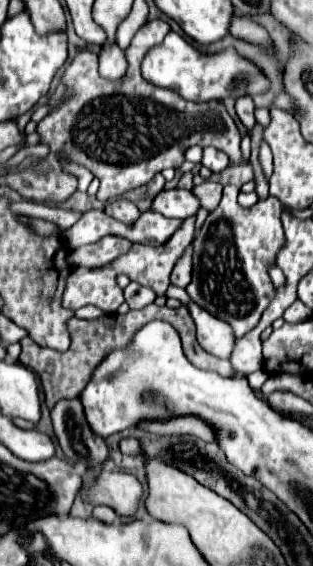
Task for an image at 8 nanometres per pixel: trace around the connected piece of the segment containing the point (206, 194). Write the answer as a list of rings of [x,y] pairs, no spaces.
[[[207,180],[207,182],[203,182],[201,186],[195,186],[195,188],[193,188],[195,196],[199,196],[199,200],[201,200],[201,206],[207,208],[209,212],[217,208],[217,204],[219,204],[219,200],[221,200],[221,190],[223,190],[223,184],[211,182],[211,180]]]

